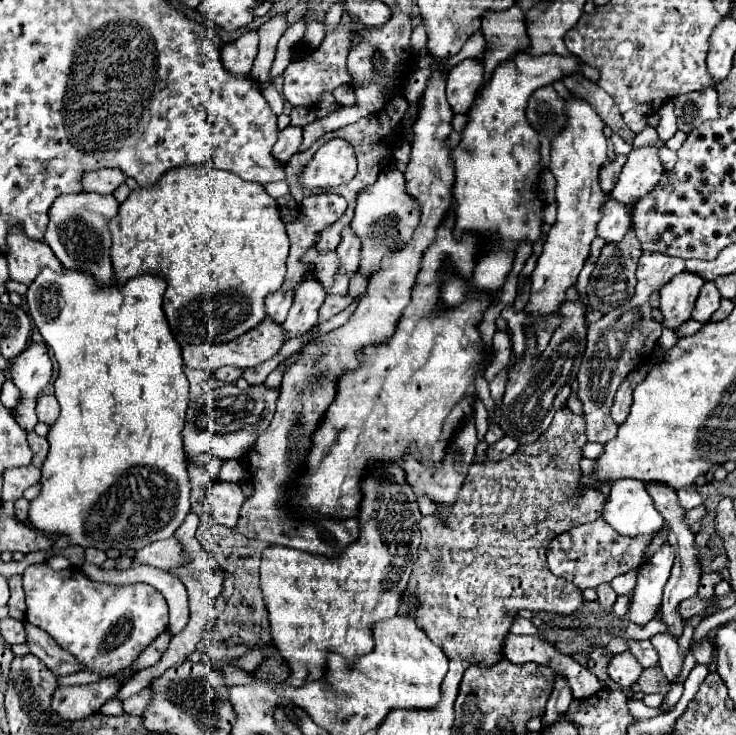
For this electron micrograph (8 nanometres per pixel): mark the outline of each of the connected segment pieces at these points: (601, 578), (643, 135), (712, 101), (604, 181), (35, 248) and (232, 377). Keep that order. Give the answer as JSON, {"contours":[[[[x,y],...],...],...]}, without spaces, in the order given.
{"contours":[[[[598,518],[588,524],[580,524],[570,528],[568,532],[558,534],[552,538],[548,546],[548,568],[578,588],[596,588],[598,584],[610,582],[614,576],[624,574],[636,566],[642,564],[642,556],[646,546],[650,544],[652,536],[640,536],[640,538],[626,538],[618,534],[610,524],[606,524],[604,518]]],[[[646,126],[642,132],[636,136],[636,144],[634,148],[640,148],[640,146],[646,146],[646,144],[656,144],[656,146],[665,146],[665,142],[662,142],[658,138],[658,132],[654,126]]],[[[702,88],[692,94],[682,94],[674,98],[674,104],[676,104],[678,128],[682,132],[690,132],[698,128],[702,122],[718,118],[720,110],[718,92],[714,88]]],[[[616,156],[612,162],[608,162],[602,170],[600,170],[600,186],[604,192],[610,192],[614,188],[614,184],[618,182],[620,170],[624,166],[624,158],[626,156]]],[[[18,224],[8,234],[8,266],[10,266],[10,278],[22,284],[34,282],[40,268],[52,268],[58,270],[62,264],[50,250],[50,246],[42,240],[28,238],[24,228]]],[[[222,366],[222,368],[218,368],[212,376],[214,376],[216,380],[224,382],[224,384],[232,384],[232,382],[236,382],[236,380],[242,376],[242,370],[236,368],[236,366]]]]}

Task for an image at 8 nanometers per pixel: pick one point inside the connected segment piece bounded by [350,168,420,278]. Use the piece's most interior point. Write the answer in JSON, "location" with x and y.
{"location":[378,220]}

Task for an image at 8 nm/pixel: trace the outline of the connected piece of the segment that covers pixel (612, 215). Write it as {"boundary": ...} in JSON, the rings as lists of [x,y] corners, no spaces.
{"boundary":[[[612,194],[604,196],[604,204],[600,208],[602,218],[598,222],[598,236],[602,236],[606,242],[618,242],[626,234],[626,228],[630,224],[626,216],[626,208],[612,198]]]}

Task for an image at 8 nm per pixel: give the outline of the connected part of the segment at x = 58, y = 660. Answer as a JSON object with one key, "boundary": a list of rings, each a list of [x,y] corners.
{"boundary":[[[22,618],[22,622],[24,622],[26,644],[30,646],[30,652],[38,656],[56,676],[68,676],[82,670],[78,660],[74,660],[74,656],[70,656],[54,640],[50,640],[50,636],[42,628],[36,628],[26,618]]]}

